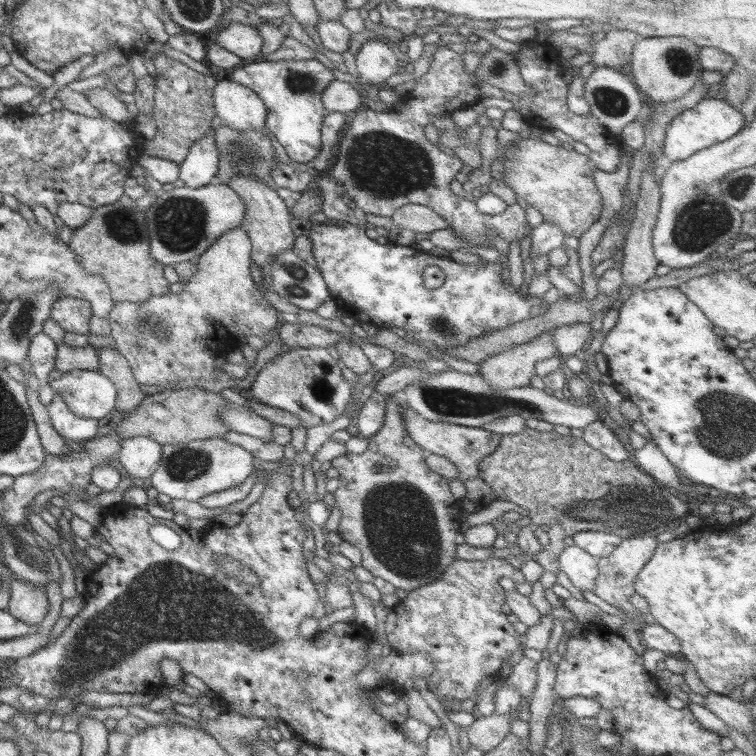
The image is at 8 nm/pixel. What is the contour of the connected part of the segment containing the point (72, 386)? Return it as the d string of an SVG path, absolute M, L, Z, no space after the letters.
M98 371L65 372L58 379L50 379L49 384L75 416L99 421L115 409L116 387Z

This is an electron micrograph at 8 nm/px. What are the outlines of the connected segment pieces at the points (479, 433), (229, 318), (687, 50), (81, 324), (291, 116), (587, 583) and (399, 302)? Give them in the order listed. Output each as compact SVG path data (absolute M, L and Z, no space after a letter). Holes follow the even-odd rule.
M407 405L402 406L402 421L404 421L404 427L408 431L408 437L425 454L442 456L456 466L458 480L464 484L467 490L465 497L461 500L465 502L465 505L470 510L480 510L488 506L493 500L496 500L493 490L480 478L478 466L484 458L488 457L488 454L492 454L499 446L502 438L500 435L492 434L488 430L482 430L482 427L468 428L468 426L456 426L454 424L444 424L444 422L430 422L430 420L420 417L420 414L416 414Z
M241 225L225 232L208 250L202 253L198 258L197 271L189 278L184 285L184 289L181 294L173 294L168 292L167 294L161 294L160 296L152 296L147 301L141 303L124 301L113 305L112 310L108 313L107 319L111 328L110 336L114 339L114 346L116 350L128 361L134 378L140 384L147 384L148 386L164 386L172 382L180 382L181 380L190 381L192 385L201 384L204 386L215 386L215 376L218 372L222 372L222 367L215 366L216 358L224 357L227 352L240 348L242 344L238 338L242 336L264 336L269 332L272 332L275 328L281 325L280 313L264 298L264 295L258 290L258 287L254 283L252 276L250 275L250 263L251 263L251 240L247 235L247 232L241 227Z
M674 37L640 38L625 69L648 103L664 104L683 97L703 74L699 50L691 40Z
M60 297L53 304L50 319L56 321L66 332L89 335L93 314L88 301L80 298Z
M262 59L257 62L248 61L242 63L240 68L232 72L232 81L256 91L260 100L262 100L268 109L265 127L276 136L291 161L307 163L310 162L320 150L320 129L323 116L326 114L322 97L324 89L334 80L333 74L334 72L332 72L332 70L326 68L324 64L316 59L288 61L265 61Z
M566 546L558 559L559 570L564 572L572 584L581 590L593 592L594 579L598 576L598 559L576 546Z
M322 223L321 225L309 225L306 235L312 242L312 254L316 260L316 266L320 270L329 294L335 300L338 310L356 321L366 325L374 325L380 328L403 328L407 332L407 338L413 342L422 344L432 342L434 346L443 349L451 349L468 344L473 338L481 334L490 333L493 330L503 329L525 318L544 314L542 297L532 297L529 294L522 295L520 290L513 286L504 285L507 273L501 269L501 262L485 262L483 265L460 264L452 258L438 258L426 251L412 249L412 247L396 245L388 236L383 244L366 235L365 227L347 223ZM436 264L445 274L445 280L438 289L428 289L424 286L422 273L426 266Z

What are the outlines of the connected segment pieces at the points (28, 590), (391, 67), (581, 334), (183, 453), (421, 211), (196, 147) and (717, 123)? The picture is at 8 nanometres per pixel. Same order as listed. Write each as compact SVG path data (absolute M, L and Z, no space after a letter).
M12 581L10 600L6 610L16 620L28 626L39 625L49 611L49 600L44 588L32 588L26 583Z
M365 40L356 54L358 79L365 87L384 84L390 77L398 76L398 58L383 42Z
M574 323L556 328L553 341L565 359L568 356L581 355L588 347L586 343L590 336L592 336L590 323Z
M218 438L164 445L160 465L150 478L151 487L159 493L170 496L173 503L182 500L198 502L210 494L240 486L255 470L253 458L254 456L243 447Z
M406 204L406 206L396 209L390 220L392 226L398 226L400 229L406 228L406 230L412 230L416 234L426 232L429 235L435 230L448 227L448 222L428 206L416 204Z
M212 130L190 147L186 158L179 164L179 178L187 187L198 188L212 183L219 169L219 150L215 143Z
M710 94L669 122L663 140L663 154L672 162L684 160L703 148L728 140L728 137L734 136L743 127L744 115L740 109L730 106L720 94Z

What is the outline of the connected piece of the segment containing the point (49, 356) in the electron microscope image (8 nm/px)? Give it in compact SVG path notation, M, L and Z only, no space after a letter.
M42 331L32 337L27 359L30 360L32 372L38 380L50 379L48 376L54 369L57 346L58 344Z

